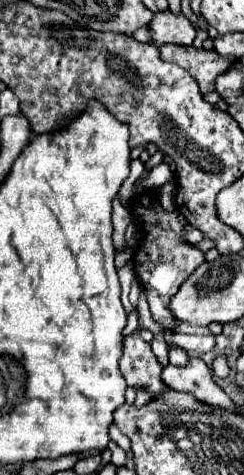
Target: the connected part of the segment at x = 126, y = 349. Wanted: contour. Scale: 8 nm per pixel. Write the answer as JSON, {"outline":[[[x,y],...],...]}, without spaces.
{"outline":[[[138,324],[138,328],[130,336],[124,338],[122,356],[120,356],[118,364],[120,364],[122,376],[128,382],[128,386],[146,388],[146,390],[150,390],[152,396],[158,396],[168,386],[160,380],[162,366],[154,358],[150,344],[142,340],[140,330],[142,330],[142,324]]]}

